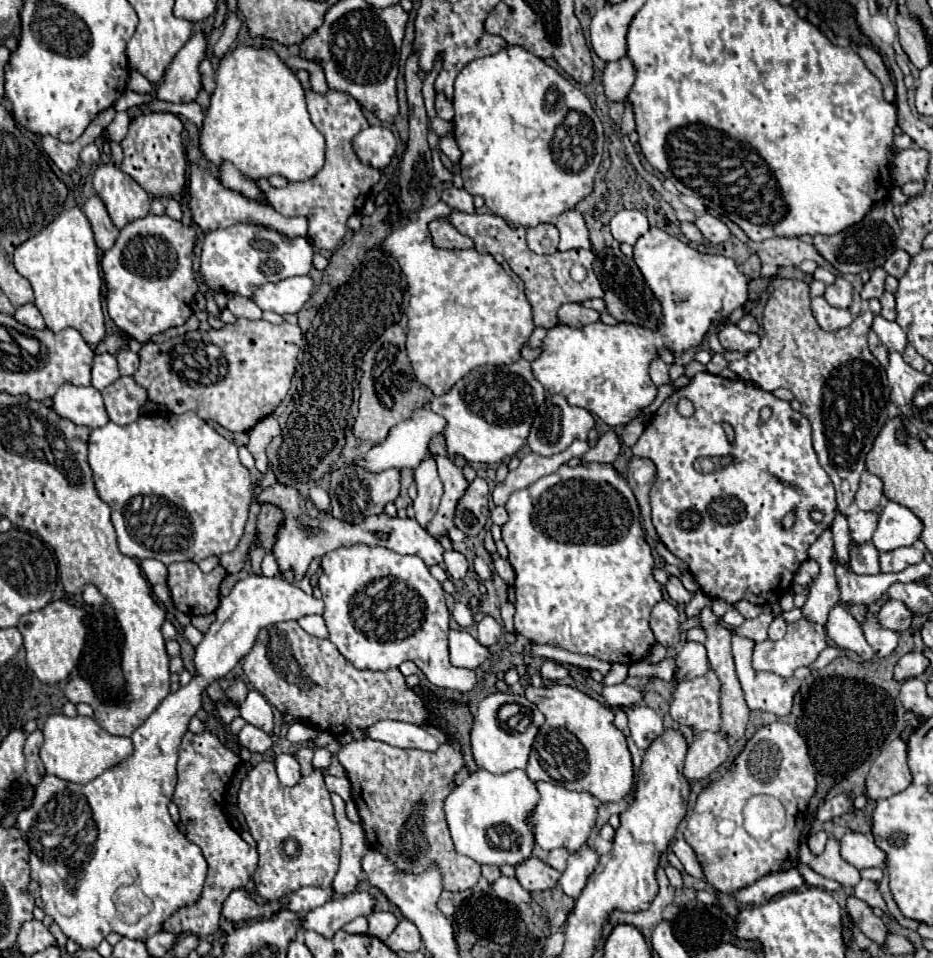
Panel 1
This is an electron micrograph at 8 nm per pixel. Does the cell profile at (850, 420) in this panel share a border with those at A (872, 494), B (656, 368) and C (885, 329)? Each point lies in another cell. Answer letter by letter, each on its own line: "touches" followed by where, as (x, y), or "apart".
A: touches (858, 485)
B: apart
C: touches (872, 321)

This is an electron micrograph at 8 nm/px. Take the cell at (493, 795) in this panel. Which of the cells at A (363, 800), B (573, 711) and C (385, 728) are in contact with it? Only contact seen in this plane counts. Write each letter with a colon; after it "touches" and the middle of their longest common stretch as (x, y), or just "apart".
A: touches (449, 831)
B: touches (529, 777)
C: apart

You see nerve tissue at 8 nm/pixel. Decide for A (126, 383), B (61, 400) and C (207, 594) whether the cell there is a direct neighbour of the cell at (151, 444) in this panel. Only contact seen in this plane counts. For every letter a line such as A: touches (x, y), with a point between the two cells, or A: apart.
A: touches (127, 423)
B: touches (100, 426)
C: touches (183, 560)

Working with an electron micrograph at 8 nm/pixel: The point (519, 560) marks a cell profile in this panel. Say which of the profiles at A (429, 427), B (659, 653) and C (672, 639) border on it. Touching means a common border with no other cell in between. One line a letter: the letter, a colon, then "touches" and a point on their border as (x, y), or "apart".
A: apart
B: touches (648, 650)
C: touches (649, 619)

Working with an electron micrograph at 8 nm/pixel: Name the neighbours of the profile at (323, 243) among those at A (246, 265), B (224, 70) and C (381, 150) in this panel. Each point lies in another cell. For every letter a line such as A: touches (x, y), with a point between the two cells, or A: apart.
A: touches (311, 243)
B: touches (324, 141)
C: touches (356, 152)

